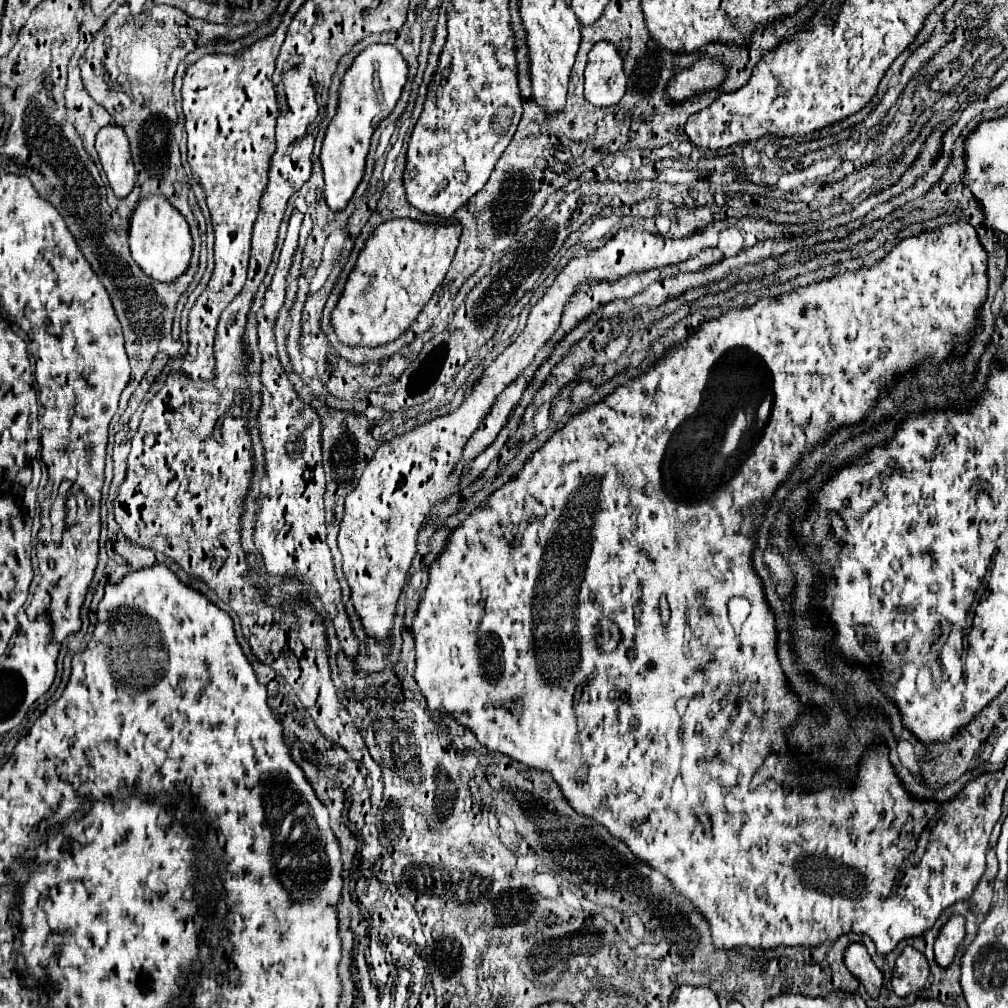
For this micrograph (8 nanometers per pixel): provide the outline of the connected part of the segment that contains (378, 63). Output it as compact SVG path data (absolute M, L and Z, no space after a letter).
M389 44L367 46L343 74L337 112L327 126L319 156L325 174L325 200L331 210L343 210L353 196L357 184L363 178L371 134L375 132L377 124L395 108L405 82L407 64L401 54Z

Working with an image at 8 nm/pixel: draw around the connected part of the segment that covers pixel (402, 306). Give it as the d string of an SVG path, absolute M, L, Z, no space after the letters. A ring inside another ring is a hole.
M407 218L385 222L375 228L363 244L357 264L331 312L331 328L339 342L349 348L377 348L403 336L445 280L459 244L459 234L459 224L423 226Z

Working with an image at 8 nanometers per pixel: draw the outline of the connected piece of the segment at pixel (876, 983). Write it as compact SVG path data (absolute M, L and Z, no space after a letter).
M851 944L845 952L845 964L849 972L865 986L867 994L871 998L877 998L883 984L883 976L879 968L873 964L871 956L867 954L867 948L863 944Z

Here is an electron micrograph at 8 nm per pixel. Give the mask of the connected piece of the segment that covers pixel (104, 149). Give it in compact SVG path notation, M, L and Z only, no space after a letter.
M109 124L99 130L95 148L99 152L99 162L107 174L107 180L117 198L125 198L137 180L135 166L129 152L129 142L121 126Z

